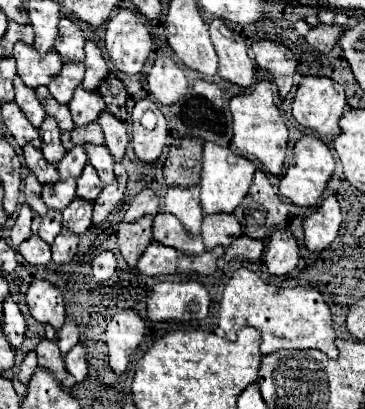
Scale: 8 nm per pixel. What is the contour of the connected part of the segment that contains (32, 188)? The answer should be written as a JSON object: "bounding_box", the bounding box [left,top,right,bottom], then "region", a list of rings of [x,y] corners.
{"bounding_box":[24,174,48,216],"region":[[[28,174],[24,180],[24,196],[26,196],[26,204],[32,208],[36,216],[44,216],[48,212],[48,208],[44,208],[44,202],[40,200],[40,192],[42,192],[42,184]]]}

